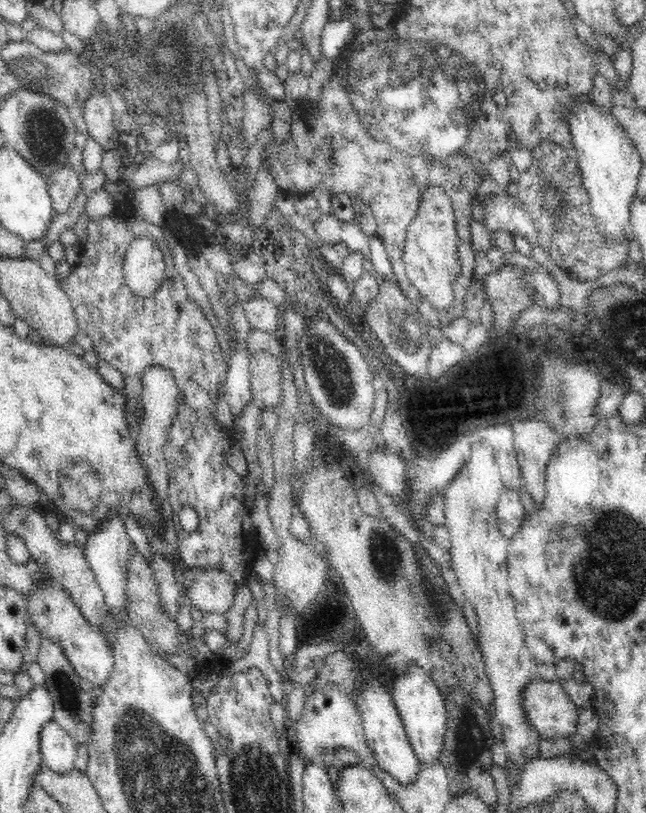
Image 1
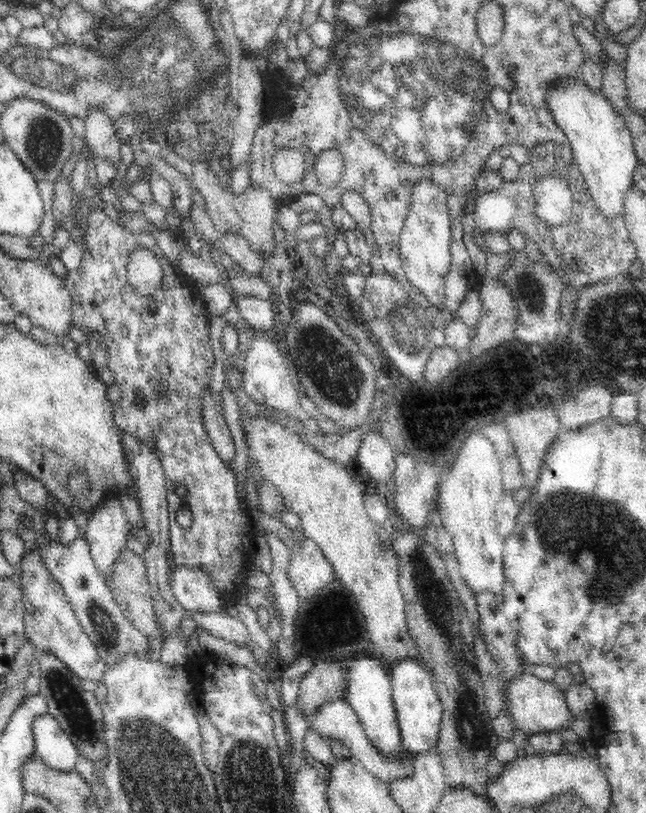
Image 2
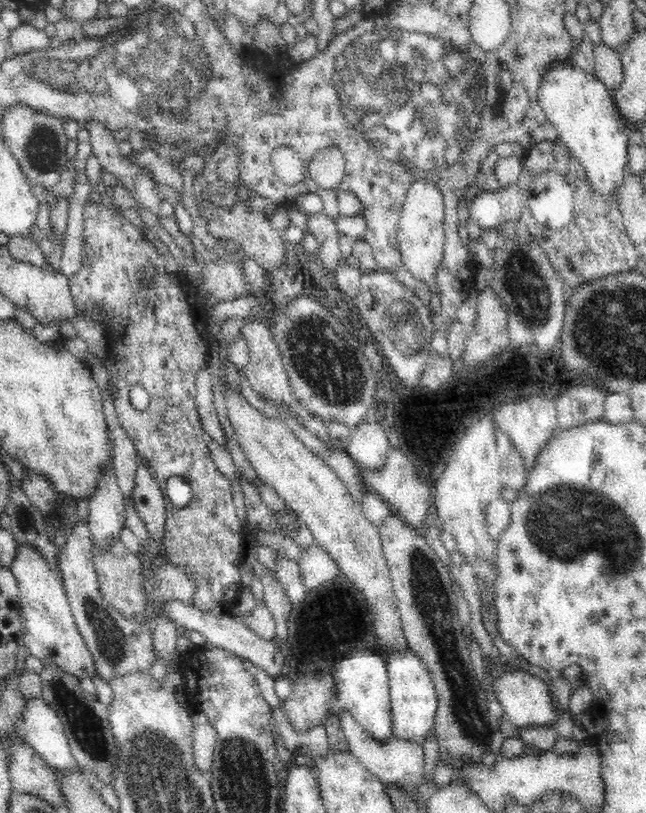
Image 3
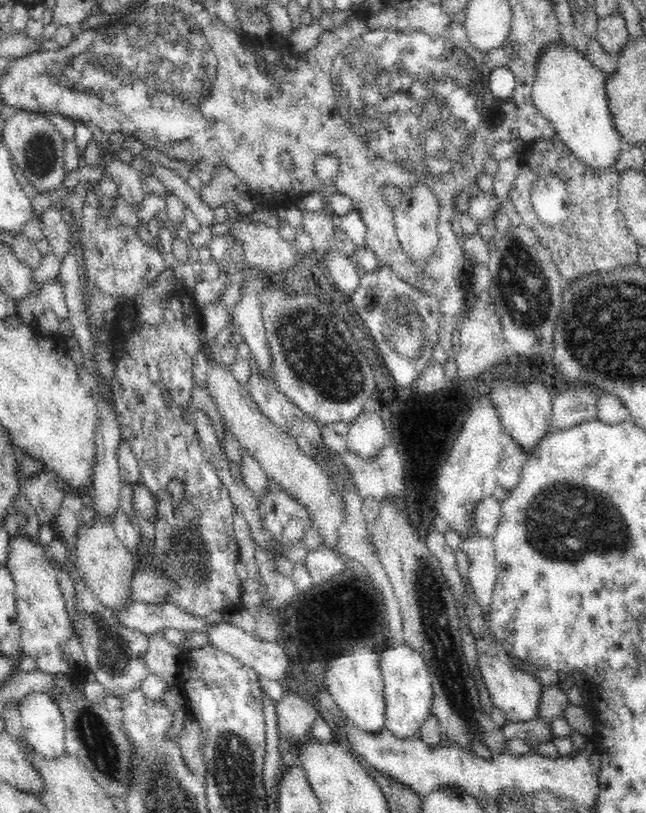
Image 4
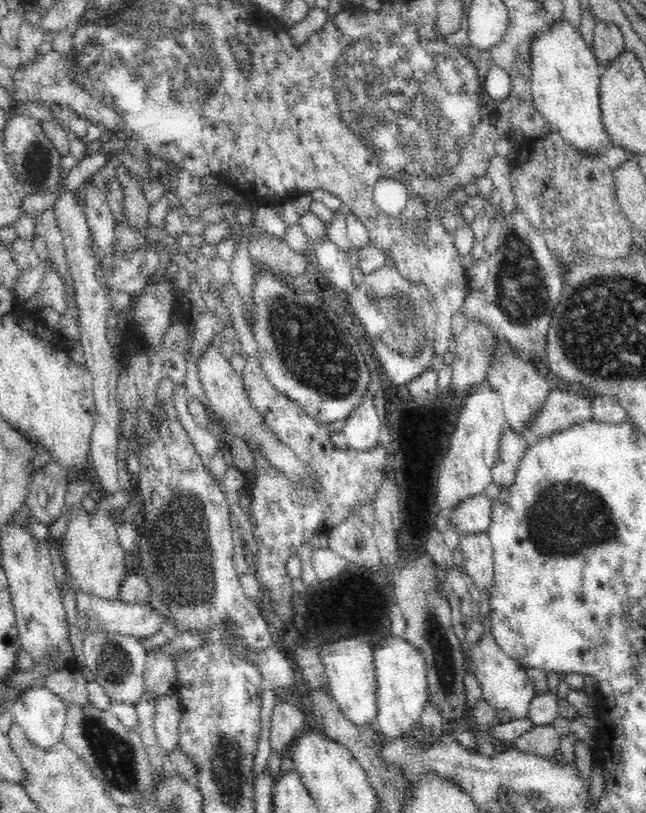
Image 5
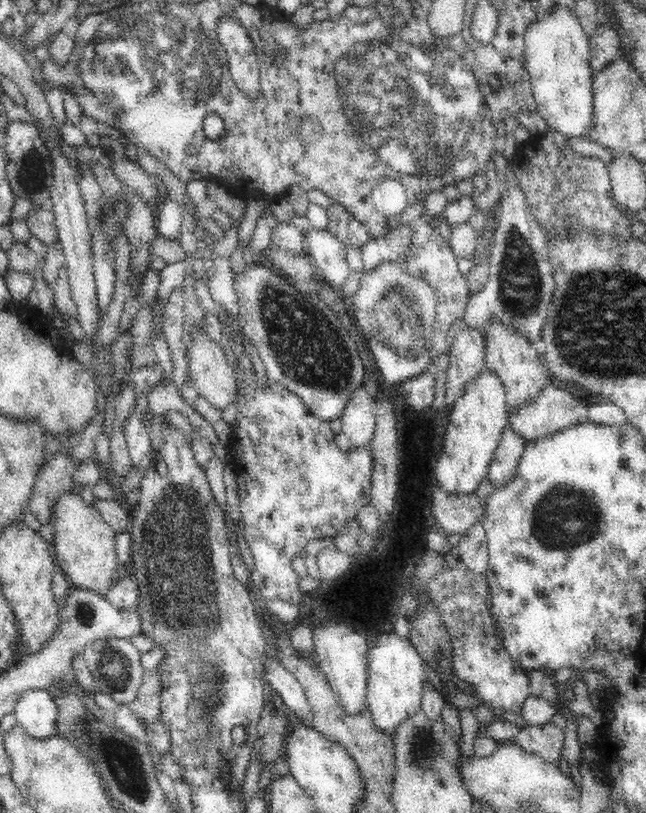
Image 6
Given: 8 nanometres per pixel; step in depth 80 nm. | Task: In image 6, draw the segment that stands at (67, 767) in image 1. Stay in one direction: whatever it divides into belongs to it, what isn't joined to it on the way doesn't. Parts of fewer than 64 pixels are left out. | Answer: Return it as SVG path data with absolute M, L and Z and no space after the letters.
M33 689L25 692L17 702L14 713L18 724L36 741L48 741L59 737L59 705L48 689Z

